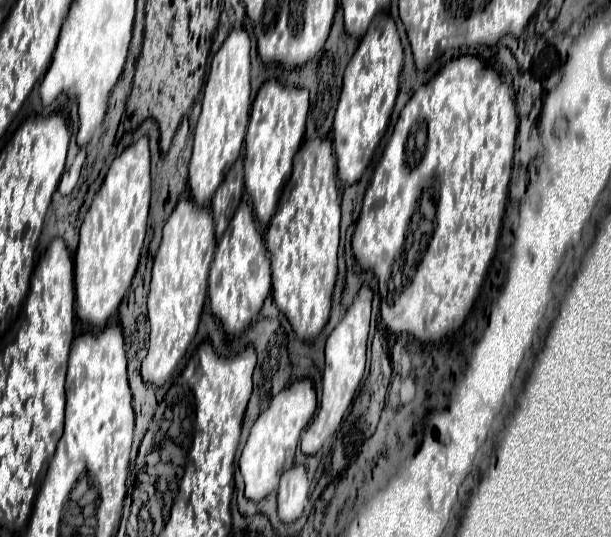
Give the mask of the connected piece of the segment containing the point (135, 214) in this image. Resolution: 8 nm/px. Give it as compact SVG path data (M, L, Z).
M141 137L111 163L107 177L81 225L81 239L75 253L75 311L81 321L103 327L119 309L141 257L141 247L147 233L149 197L149 139Z

